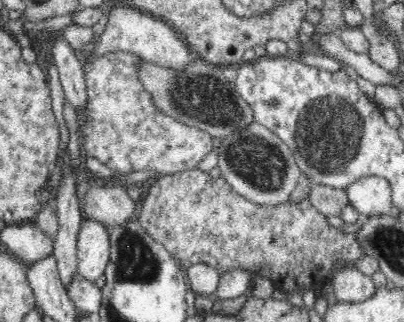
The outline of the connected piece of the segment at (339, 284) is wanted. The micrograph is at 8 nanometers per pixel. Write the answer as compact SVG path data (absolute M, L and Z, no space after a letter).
M342 270L332 282L334 296L344 302L364 302L377 290L371 277L359 270Z

